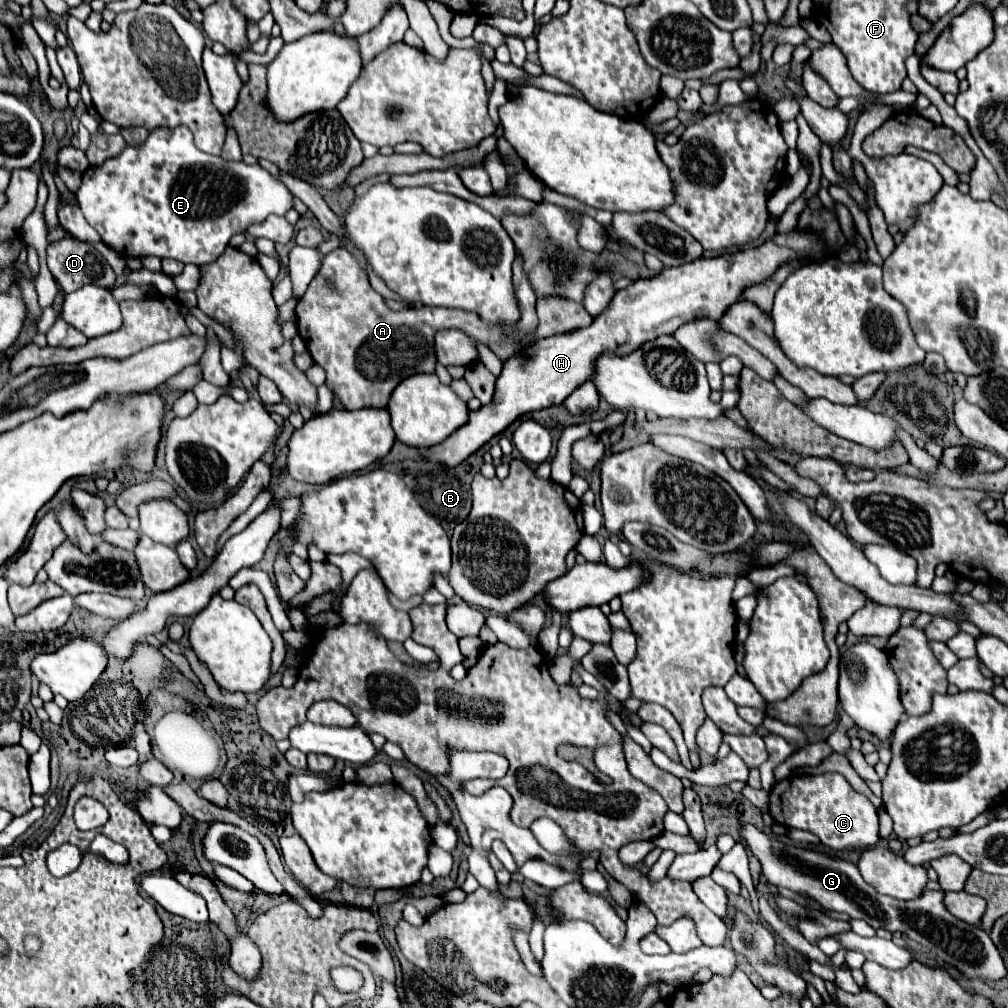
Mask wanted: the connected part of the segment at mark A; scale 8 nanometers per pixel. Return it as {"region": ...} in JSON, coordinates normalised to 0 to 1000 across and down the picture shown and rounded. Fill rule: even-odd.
{"region":[[[336,245],[336,247],[322,253],[316,271],[307,281],[303,293],[295,301],[295,324],[297,324],[297,332],[303,338],[305,348],[309,350],[311,358],[324,368],[322,380],[338,396],[342,406],[384,404],[384,398],[386,398],[390,386],[400,376],[404,376],[408,372],[414,372],[414,370],[430,370],[432,368],[434,354],[432,354],[430,334],[438,326],[451,324],[451,326],[457,326],[457,328],[465,330],[471,338],[481,340],[497,358],[503,358],[509,352],[517,352],[517,348],[521,348],[523,344],[529,344],[533,340],[533,334],[531,334],[529,328],[533,326],[533,320],[535,320],[533,311],[531,311],[533,295],[529,293],[529,287],[525,285],[525,279],[521,277],[521,271],[517,269],[517,255],[515,253],[511,255],[511,261],[509,261],[509,287],[511,287],[513,305],[517,309],[517,314],[511,322],[505,322],[505,324],[485,322],[485,320],[477,318],[477,314],[473,311],[457,309],[457,307],[441,307],[441,305],[412,307],[412,305],[408,305],[408,307],[400,307],[400,309],[390,309],[382,303],[382,297],[374,289],[370,289],[370,285],[366,283],[364,271],[360,269],[358,261],[350,255],[350,251]],[[509,328],[517,330],[517,336],[511,336],[507,332]]]}

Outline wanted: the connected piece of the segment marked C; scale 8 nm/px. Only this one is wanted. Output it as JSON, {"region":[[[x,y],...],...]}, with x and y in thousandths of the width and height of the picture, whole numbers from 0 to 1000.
{"region":[[[834,767],[787,769],[771,775],[763,789],[763,807],[769,816],[797,822],[813,830],[826,844],[858,844],[872,834],[872,811],[868,799],[850,787]]]}

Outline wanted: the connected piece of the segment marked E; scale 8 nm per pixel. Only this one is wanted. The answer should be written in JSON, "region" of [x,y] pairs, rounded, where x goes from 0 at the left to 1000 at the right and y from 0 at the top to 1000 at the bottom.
{"region":[[[178,124],[174,128],[158,126],[148,132],[142,144],[126,144],[116,156],[88,166],[82,172],[76,199],[88,223],[100,233],[100,239],[124,255],[154,253],[158,257],[168,255],[180,261],[205,263],[215,259],[227,237],[243,231],[249,221],[259,221],[265,213],[283,213],[289,207],[291,193],[257,164],[227,162],[219,156],[199,152],[191,142],[188,126]]]}

